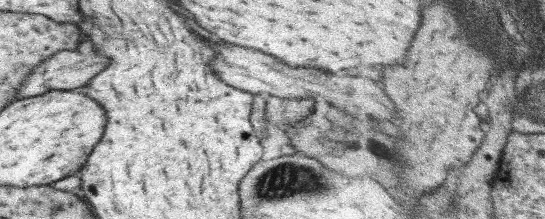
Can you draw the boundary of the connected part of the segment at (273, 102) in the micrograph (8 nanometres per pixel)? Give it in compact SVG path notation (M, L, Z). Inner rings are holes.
M268 96L265 99L264 116L265 126L276 128L286 128L295 124L300 119L312 112L313 99L285 99L277 96Z

